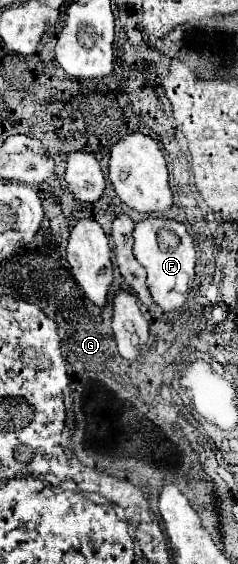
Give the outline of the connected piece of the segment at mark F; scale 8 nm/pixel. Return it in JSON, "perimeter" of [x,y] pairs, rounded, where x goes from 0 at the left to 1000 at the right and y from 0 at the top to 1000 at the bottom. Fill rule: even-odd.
{"perimeter":[[[622,385],[563,402],[563,456],[622,484],[622,509],[647,537],[664,537],[689,551],[756,548],[790,527],[798,502],[815,498],[815,466],[824,445],[807,420],[782,402],[706,385]]]}

